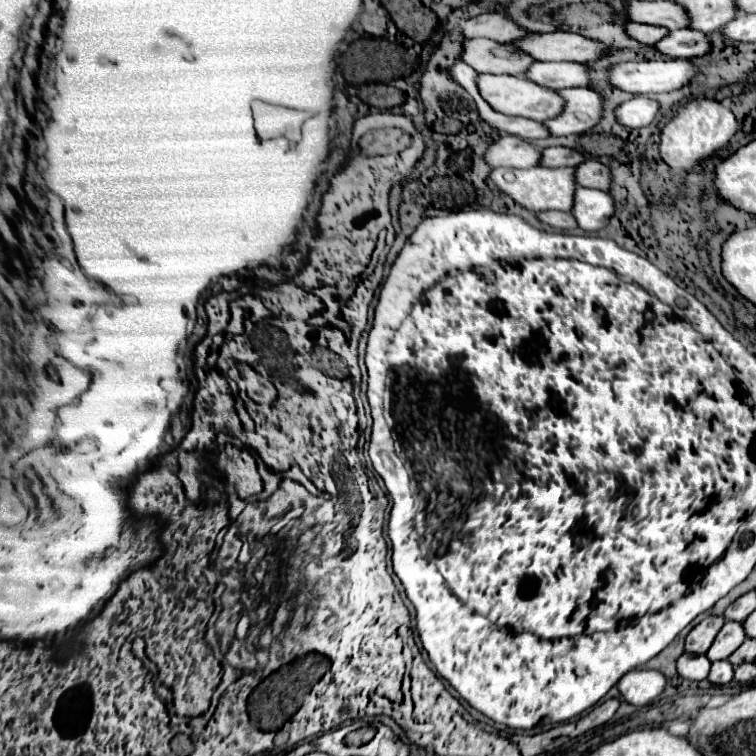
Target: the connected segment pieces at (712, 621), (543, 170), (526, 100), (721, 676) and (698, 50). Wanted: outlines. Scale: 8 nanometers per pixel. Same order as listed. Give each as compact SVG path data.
M708 616L700 624L692 628L692 632L686 638L686 652L692 654L706 654L712 646L716 634L720 632L720 626L726 624L724 616Z
M534 166L534 168L496 168L492 170L492 180L496 186L512 196L518 204L532 212L542 210L562 210L570 212L574 206L574 192L576 192L576 168L546 168L546 166Z
M480 74L478 78L478 86L480 86L480 94L482 98L494 106L494 110L502 112L502 114L512 114L512 116L524 116L530 120L550 120L562 114L564 110L564 98L546 86L540 86L532 80L528 80L526 76L494 76L494 74Z
M720 660L712 664L712 670L708 674L708 680L714 684L728 684L734 678L734 666L728 660Z
M684 28L684 30L670 32L668 38L656 44L656 48L662 54L668 54L670 58L698 58L698 56L708 54L712 44L704 32Z

